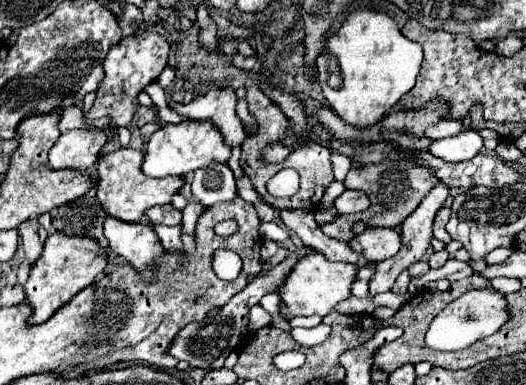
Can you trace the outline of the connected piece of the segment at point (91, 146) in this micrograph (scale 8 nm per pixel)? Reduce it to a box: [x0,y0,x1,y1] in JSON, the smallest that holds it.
[49,126,107,170]

